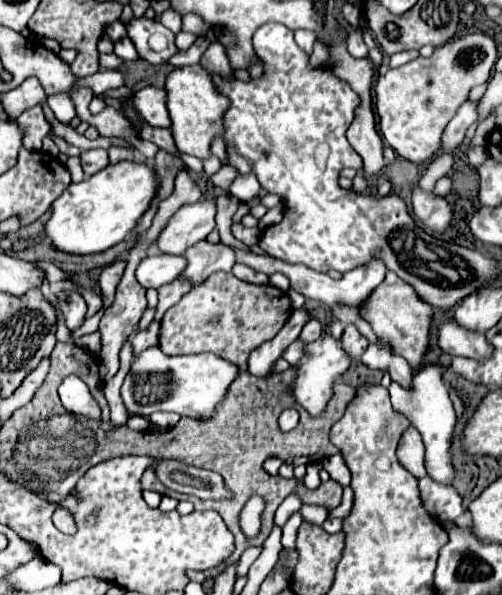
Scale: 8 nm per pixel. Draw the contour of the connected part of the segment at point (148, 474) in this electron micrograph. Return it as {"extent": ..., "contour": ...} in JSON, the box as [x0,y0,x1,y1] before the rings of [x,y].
{"extent":[144,466,186,500],"contour":[[[148,466],[148,470],[144,472],[144,490],[154,490],[154,492],[160,492],[160,494],[168,494],[168,496],[172,496],[172,498],[176,498],[176,500],[186,500],[184,494],[178,494],[178,492],[168,490],[168,488],[158,480],[156,470],[154,470],[152,466]]]}

